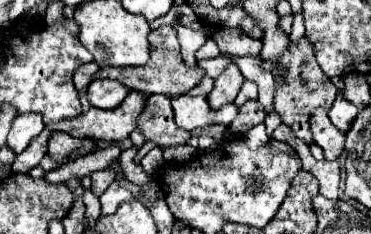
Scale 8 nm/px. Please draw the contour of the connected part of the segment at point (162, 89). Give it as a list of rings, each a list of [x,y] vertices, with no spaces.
[[[160,27],[160,29],[152,31],[150,33],[150,47],[152,47],[152,53],[150,53],[152,57],[146,65],[142,65],[142,67],[106,67],[106,69],[100,69],[94,75],[94,79],[110,77],[110,79],[120,81],[128,89],[142,91],[148,95],[162,93],[168,97],[180,97],[180,95],[188,93],[190,89],[194,89],[200,83],[200,79],[206,75],[202,71],[202,67],[198,67],[198,63],[194,67],[186,67],[186,63],[180,55],[180,43],[178,43],[178,35],[176,35],[174,27]]]

